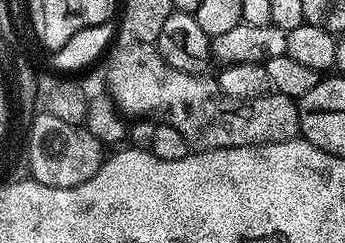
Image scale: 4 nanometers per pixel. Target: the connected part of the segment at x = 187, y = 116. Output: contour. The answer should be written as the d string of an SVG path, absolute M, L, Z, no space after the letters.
M143 42L128 45L110 49L104 59L104 89L126 119L157 120L160 114L170 114L171 125L197 152L279 144L294 141L300 135L294 99L276 92L252 100L227 96L227 92L219 88L216 77L179 72L179 68L171 68L171 64L161 59L161 53L152 45Z

